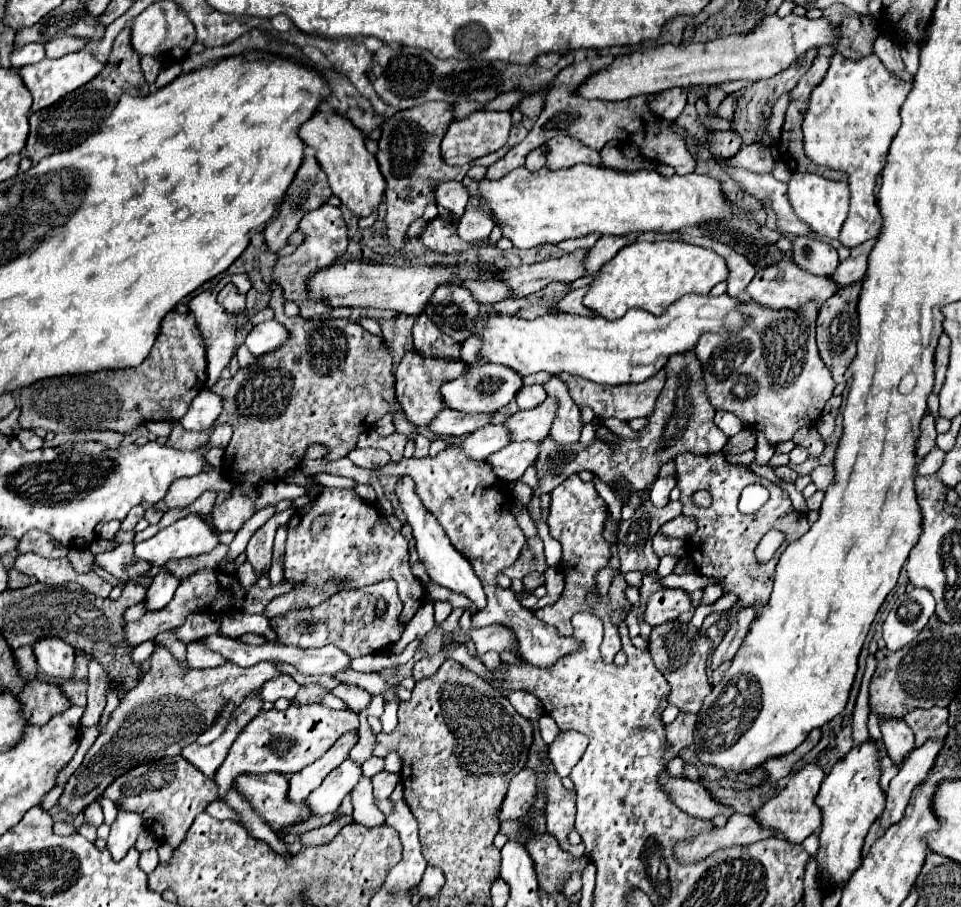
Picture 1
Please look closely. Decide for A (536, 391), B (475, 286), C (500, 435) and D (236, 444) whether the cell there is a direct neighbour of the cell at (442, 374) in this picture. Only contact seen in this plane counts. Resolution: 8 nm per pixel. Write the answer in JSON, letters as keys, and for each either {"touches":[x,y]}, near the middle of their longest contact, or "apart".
{"A":"apart","B":"apart","C":"apart","D":{"touches":[394,393]}}

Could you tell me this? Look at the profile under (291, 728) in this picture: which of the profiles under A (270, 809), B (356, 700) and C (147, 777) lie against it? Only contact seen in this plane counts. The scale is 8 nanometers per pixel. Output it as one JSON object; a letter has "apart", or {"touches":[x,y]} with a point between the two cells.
{"A":{"touches":[260,773]},"B":{"touches":[352,710]},"C":{"touches":[217,787]}}

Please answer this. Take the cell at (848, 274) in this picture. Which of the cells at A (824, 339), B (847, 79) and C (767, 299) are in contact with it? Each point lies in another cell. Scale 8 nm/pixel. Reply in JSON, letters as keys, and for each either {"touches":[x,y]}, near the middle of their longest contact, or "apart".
{"A":{"touches":[852,283]},"B":{"touches":[863,242]},"C":{"touches":[836,281]}}

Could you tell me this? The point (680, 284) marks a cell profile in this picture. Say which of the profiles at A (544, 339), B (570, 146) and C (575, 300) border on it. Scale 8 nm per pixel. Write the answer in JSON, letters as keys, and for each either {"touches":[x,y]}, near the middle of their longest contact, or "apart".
{"A":{"touches":[649,311]},"B":"apart","C":{"touches":[583,300]}}

